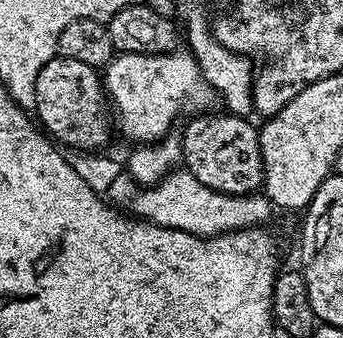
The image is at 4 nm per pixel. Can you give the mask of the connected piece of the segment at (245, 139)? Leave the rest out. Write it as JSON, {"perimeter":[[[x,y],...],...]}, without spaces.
{"perimeter":[[[214,112],[191,116],[183,127],[180,144],[185,168],[196,175],[204,187],[237,197],[257,194],[262,189],[262,156],[256,125],[237,113]]]}

